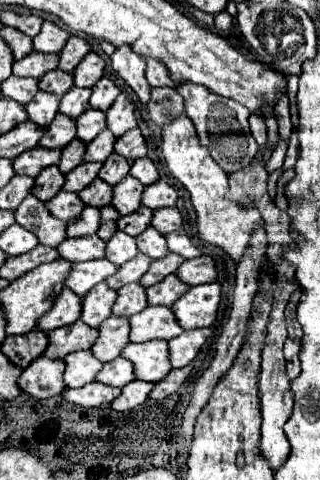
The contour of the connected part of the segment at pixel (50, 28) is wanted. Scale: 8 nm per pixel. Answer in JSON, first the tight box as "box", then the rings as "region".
{"box":[34,22,72,52],"region":[[[44,22],[40,34],[34,38],[34,50],[38,52],[62,52],[64,44],[68,42],[72,34],[62,30],[58,24],[54,22]]]}

